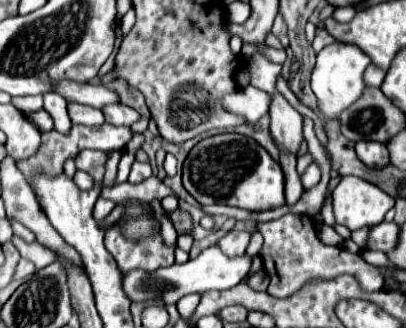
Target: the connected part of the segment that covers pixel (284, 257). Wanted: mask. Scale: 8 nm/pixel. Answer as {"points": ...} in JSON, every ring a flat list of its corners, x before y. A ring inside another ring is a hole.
{"points":[[286,214,278,220,256,224,256,230,264,236,260,258,264,262,266,274,270,276,268,294,276,298,288,298,300,292,308,282,334,280,342,274,354,276,364,292,378,292,380,288,384,288,384,278,380,276,376,266,366,264,358,254,348,252,344,246,328,246,320,242,312,226,314,226,314,220,306,214]]}

